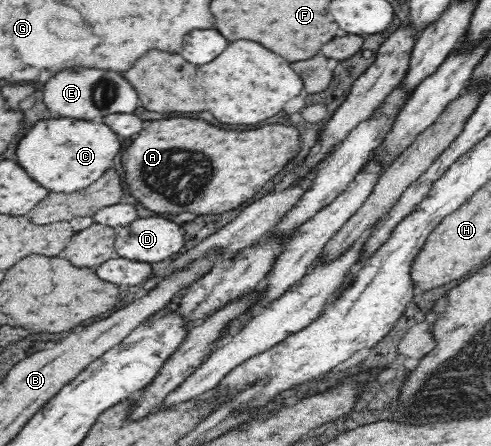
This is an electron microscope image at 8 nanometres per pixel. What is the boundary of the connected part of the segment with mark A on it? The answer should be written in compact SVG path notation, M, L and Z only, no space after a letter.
M166 118L156 120L144 128L122 154L122 167L125 172L126 186L146 210L158 215L172 217L180 212L220 214L238 208L246 200L254 198L264 184L268 184L293 158L298 156L300 147L299 134L292 126L270 124L260 130L250 132L226 132L216 126L210 126L202 120L190 118Z

